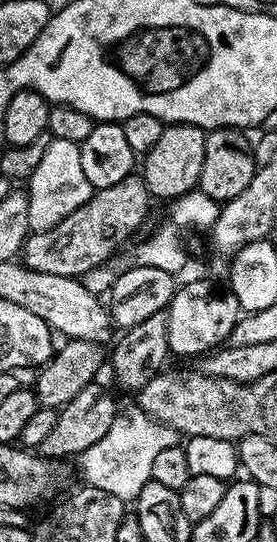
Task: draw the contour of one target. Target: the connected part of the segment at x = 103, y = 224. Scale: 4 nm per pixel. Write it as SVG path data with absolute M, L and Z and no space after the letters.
M134 174L123 178L123 182L115 182L115 186L98 188L93 193L91 200L88 200L79 210L75 210L63 222L44 230L30 231L19 253L20 263L31 270L39 270L43 274L59 274L60 276L72 276L74 278L84 277L86 272L97 268L100 264L110 263L113 256L120 250L121 244L125 244L140 228L141 223L149 216L149 204L151 197L144 179Z

